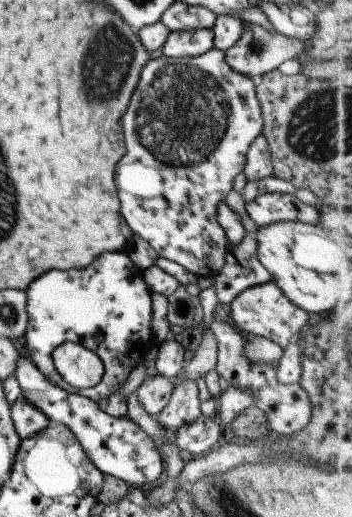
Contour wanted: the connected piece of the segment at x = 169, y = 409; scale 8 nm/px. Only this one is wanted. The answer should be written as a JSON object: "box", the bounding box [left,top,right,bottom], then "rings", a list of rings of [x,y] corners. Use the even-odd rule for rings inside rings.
{"box":[154,380,199,431],"rings":[[[194,380],[176,382],[166,405],[154,416],[164,428],[176,431],[177,427],[199,418],[199,397]]]}

